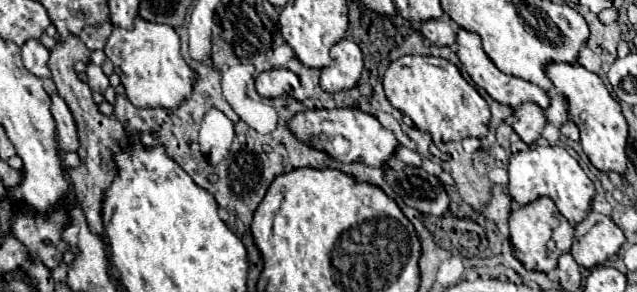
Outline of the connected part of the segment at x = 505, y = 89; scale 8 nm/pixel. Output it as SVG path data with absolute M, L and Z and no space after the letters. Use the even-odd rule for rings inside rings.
M459 30L457 32L457 56L461 60L461 64L465 66L467 74L471 76L471 80L481 86L495 102L499 104L505 104L505 106L519 106L523 102L535 102L537 106L541 106L543 110L549 108L549 96L543 88L523 80L523 78L517 78L517 76L507 76L503 74L493 62L491 58L483 52L483 46L481 46L481 38L475 34L475 32L469 32L469 30Z

